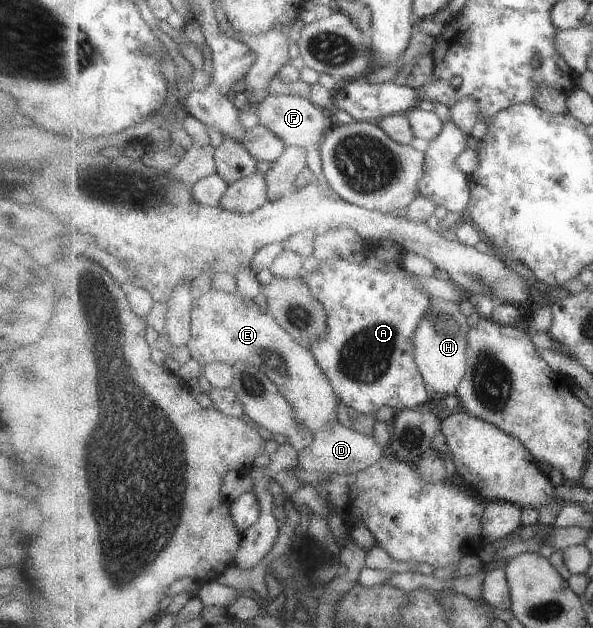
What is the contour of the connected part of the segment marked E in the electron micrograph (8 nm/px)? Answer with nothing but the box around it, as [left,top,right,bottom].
[187,289,342,433]

